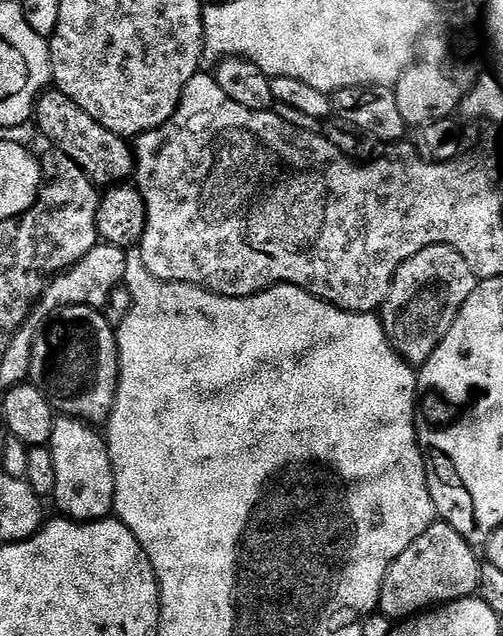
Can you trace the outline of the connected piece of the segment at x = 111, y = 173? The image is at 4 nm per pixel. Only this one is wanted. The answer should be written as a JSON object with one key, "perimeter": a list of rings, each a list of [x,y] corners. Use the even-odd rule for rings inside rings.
{"perimeter":[[[52,87],[41,93],[36,101],[34,124],[41,138],[52,141],[55,148],[62,150],[86,176],[98,187],[111,187],[127,182],[136,171],[136,154],[129,138],[119,137],[114,131],[102,127],[98,119],[86,115],[74,99],[70,99],[59,89]]]}

